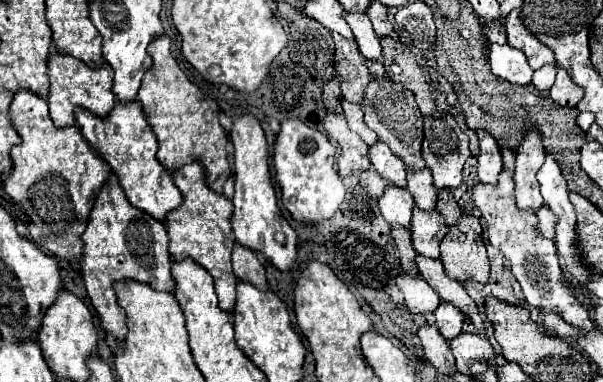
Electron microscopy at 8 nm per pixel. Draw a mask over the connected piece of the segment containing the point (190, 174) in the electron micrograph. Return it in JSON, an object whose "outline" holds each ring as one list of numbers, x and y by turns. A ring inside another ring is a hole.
{"outline":[[197,162,177,168,173,172,173,180,179,192,183,194,183,204,175,212,169,212,165,220,169,234,169,252,175,262,191,258,197,264,201,264,215,280,219,308,231,312,231,308,235,308,235,286,237,286,237,278,231,270,231,252,235,244,235,238,231,238,233,204,223,194,215,194,211,188,207,188,203,166]]}

